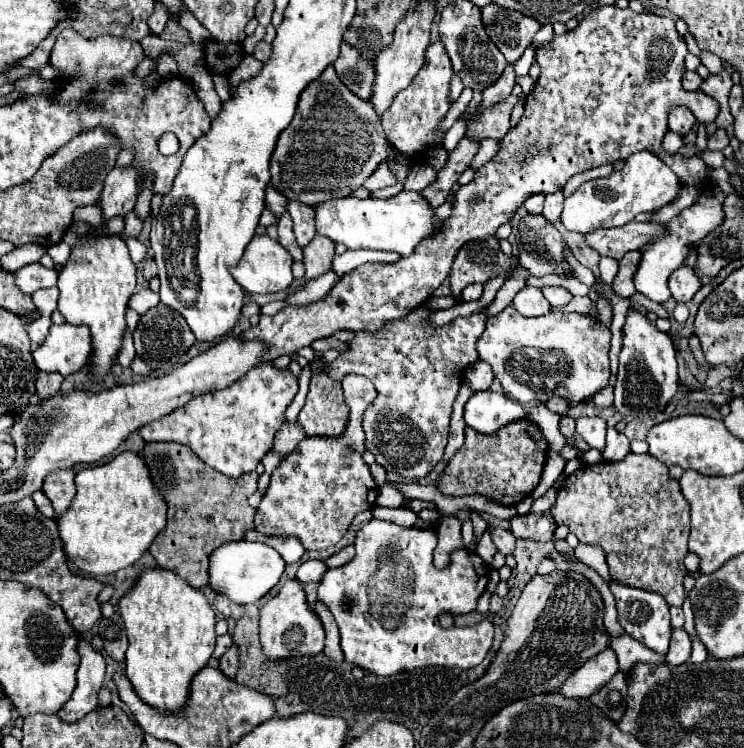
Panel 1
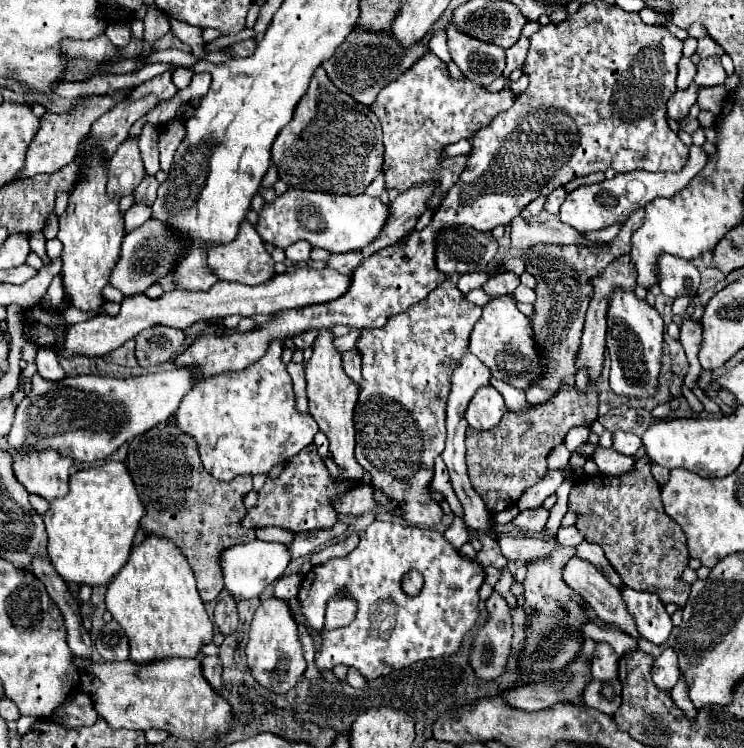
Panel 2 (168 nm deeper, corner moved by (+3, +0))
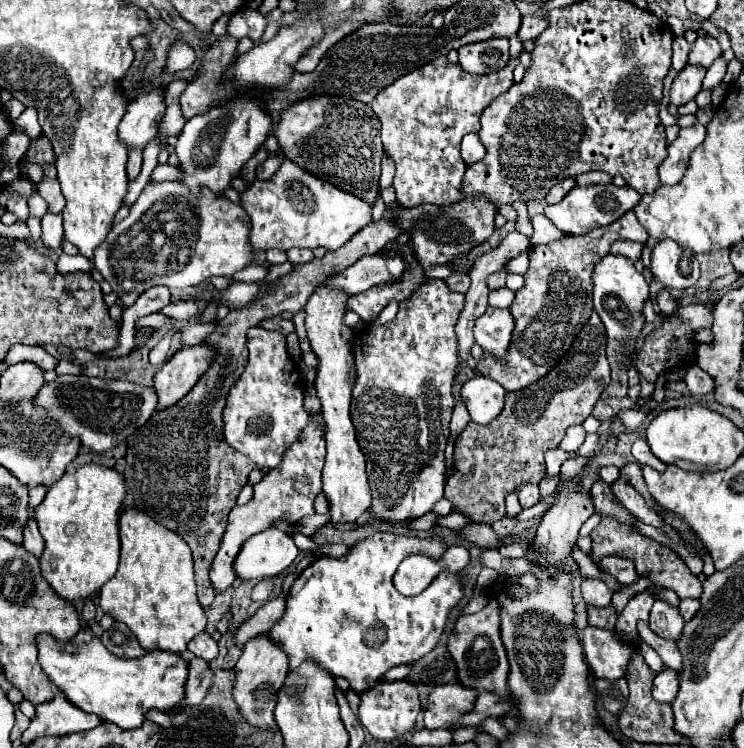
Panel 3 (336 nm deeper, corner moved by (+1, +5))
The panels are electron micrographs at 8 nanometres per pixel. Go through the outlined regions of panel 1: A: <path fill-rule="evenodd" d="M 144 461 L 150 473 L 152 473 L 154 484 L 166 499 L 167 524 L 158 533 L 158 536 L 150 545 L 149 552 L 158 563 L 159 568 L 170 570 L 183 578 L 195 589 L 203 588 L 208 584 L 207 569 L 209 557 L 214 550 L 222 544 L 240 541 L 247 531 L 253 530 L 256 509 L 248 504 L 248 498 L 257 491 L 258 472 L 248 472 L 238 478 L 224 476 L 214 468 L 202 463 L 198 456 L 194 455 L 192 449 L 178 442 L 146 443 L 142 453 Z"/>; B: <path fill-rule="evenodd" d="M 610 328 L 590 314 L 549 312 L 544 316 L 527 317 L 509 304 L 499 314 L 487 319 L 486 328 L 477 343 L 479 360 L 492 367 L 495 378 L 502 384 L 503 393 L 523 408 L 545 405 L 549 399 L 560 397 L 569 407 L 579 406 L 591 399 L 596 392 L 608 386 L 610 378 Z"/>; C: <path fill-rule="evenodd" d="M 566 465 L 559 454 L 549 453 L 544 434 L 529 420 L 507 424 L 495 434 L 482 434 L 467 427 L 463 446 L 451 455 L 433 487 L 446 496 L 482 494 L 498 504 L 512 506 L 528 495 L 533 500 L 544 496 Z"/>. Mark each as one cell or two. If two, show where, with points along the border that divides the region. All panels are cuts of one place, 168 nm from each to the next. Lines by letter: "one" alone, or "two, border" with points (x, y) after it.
A: one
B: one
C: two, border (549, 453), (545, 457), (540, 477), (529, 494)

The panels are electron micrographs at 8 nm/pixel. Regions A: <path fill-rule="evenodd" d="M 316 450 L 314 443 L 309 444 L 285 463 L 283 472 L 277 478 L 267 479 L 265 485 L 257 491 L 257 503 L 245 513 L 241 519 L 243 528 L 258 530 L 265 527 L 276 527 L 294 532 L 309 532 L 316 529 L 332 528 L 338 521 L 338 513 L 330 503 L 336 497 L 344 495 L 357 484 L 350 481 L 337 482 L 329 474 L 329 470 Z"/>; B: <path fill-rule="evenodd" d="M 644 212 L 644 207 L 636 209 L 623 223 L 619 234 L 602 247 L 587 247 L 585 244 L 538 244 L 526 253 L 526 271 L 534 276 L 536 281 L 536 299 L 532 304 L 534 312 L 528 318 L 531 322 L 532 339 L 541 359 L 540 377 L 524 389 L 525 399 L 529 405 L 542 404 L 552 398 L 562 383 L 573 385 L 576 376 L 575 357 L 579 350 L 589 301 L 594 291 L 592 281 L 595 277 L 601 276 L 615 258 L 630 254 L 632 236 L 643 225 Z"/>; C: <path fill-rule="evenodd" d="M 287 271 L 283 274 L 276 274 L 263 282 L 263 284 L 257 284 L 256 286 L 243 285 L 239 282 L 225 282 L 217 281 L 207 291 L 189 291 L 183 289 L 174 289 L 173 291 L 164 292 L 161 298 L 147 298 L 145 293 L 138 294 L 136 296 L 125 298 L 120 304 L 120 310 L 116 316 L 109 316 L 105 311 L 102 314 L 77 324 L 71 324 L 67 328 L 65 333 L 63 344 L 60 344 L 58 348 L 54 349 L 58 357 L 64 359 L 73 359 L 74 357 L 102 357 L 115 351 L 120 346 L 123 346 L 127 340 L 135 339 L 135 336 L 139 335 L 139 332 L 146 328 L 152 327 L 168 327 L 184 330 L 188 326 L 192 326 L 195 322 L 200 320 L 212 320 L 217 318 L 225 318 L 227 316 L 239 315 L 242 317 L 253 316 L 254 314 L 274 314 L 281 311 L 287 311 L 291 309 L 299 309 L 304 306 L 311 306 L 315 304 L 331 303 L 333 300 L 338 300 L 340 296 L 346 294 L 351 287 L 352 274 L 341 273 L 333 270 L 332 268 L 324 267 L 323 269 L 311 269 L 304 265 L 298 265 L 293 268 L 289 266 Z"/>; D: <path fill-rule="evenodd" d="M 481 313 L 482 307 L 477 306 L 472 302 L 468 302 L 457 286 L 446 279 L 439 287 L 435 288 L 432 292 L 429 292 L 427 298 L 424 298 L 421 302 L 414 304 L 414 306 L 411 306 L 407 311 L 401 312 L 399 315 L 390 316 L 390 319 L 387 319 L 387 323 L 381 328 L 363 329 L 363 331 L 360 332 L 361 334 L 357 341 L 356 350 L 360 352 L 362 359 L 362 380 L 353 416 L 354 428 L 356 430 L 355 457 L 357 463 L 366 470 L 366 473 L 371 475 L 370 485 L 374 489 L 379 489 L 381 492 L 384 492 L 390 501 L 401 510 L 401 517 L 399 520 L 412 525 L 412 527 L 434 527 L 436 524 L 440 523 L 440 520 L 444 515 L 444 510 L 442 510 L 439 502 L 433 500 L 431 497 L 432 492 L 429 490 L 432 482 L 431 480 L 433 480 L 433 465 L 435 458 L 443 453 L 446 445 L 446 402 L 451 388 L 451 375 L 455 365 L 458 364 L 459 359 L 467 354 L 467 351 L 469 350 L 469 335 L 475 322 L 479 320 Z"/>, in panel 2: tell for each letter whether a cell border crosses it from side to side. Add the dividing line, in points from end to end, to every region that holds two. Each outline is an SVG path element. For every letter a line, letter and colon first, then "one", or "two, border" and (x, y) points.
A: one
B: one
C: one
D: one

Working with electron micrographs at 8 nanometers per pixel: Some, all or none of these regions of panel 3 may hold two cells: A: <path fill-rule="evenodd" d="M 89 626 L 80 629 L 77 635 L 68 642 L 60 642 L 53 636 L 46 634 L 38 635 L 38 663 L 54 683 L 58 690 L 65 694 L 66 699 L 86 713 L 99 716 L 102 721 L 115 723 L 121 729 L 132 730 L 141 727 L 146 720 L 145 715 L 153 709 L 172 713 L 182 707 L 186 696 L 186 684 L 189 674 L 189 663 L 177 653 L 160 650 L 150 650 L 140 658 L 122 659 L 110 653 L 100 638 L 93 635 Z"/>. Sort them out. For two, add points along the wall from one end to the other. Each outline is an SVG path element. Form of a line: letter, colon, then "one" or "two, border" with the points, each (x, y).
A: one

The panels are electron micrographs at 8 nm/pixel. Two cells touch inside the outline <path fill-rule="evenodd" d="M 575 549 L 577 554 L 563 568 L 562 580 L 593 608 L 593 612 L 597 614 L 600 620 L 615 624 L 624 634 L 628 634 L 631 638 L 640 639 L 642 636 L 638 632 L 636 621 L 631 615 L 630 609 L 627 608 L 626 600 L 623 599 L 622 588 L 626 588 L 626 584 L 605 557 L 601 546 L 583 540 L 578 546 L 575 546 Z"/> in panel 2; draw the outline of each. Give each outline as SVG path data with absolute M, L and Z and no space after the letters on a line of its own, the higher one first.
M583 540L578 546L575 546L575 549L577 551L576 556L581 560L585 560L586 563L595 566L607 578L610 584L613 584L616 588L626 588L626 584L619 577L613 566L611 566L599 544Z
M576 555L572 557L565 565L562 571L562 580L567 583L581 599L584 600L593 612L597 614L600 620L611 622L618 626L624 634L628 634L631 638L640 639L642 636L638 632L636 621L627 608L626 600L623 599L622 589L616 588L595 568L595 566L586 563L585 560L579 559Z

